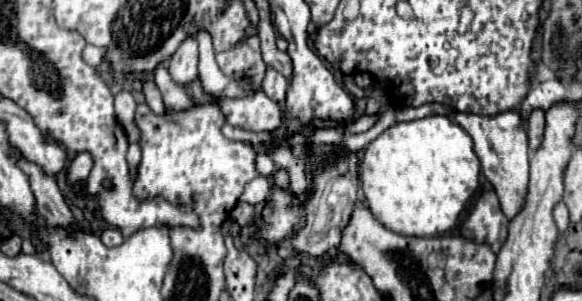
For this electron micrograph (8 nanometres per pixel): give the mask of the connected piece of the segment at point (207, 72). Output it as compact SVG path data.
M207 31L197 33L197 43L199 43L199 79L203 91L213 97L243 97L245 91L237 85L237 81L223 75L221 69L217 67L213 43Z

